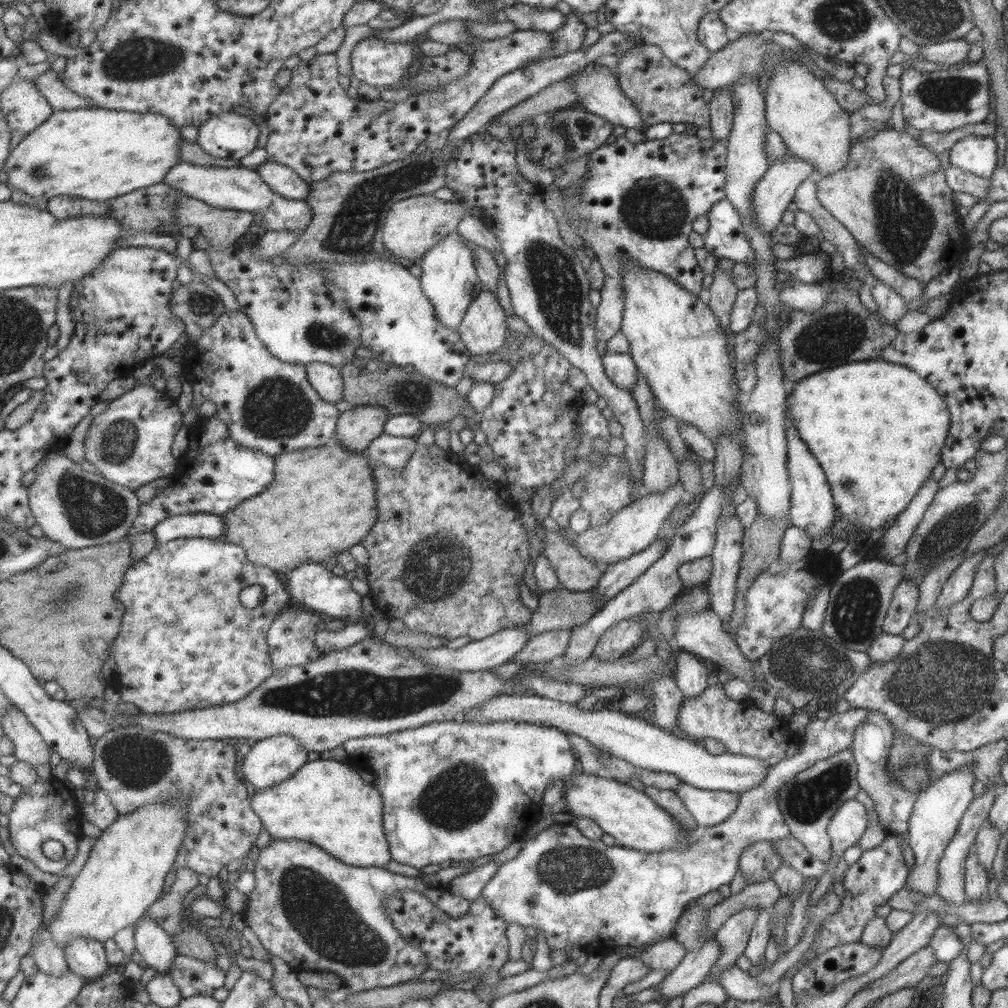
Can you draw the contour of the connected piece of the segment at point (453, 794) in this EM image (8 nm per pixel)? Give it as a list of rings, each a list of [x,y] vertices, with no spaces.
[[[449,721],[423,724],[417,728],[409,728],[384,735],[366,736],[346,740],[342,742],[341,748],[345,751],[345,762],[358,771],[370,772],[375,779],[373,784],[383,804],[382,829],[384,837],[388,842],[390,859],[407,864],[416,869],[421,869],[427,864],[439,864],[440,862],[458,860],[477,860],[481,856],[489,856],[501,852],[505,846],[515,840],[520,840],[531,826],[540,820],[539,807],[541,806],[541,795],[545,788],[555,780],[564,781],[572,777],[578,768],[575,766],[577,754],[573,751],[566,733],[557,728],[522,723],[522,722],[493,722],[493,723],[467,723],[467,721]]]

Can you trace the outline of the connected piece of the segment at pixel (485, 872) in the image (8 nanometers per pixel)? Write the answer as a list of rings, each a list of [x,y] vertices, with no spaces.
[[[493,861],[477,866],[467,873],[452,878],[445,889],[453,896],[460,896],[471,902],[480,896],[484,884],[493,876],[497,867],[498,864]]]

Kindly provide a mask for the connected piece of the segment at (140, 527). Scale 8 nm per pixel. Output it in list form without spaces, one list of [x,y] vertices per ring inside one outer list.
[[[214,414],[212,417],[198,415],[190,427],[186,451],[183,457],[177,459],[168,485],[145,504],[138,506],[131,530],[149,532],[160,520],[178,514],[223,514],[265,489],[271,482],[273,471],[274,456],[237,445],[229,437],[226,424],[217,420]]]

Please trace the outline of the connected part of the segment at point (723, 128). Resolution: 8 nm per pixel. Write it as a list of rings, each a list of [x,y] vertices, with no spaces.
[[[725,88],[713,94],[708,102],[708,109],[710,112],[708,126],[710,127],[711,137],[726,143],[731,130],[734,110],[731,97],[725,92]]]

